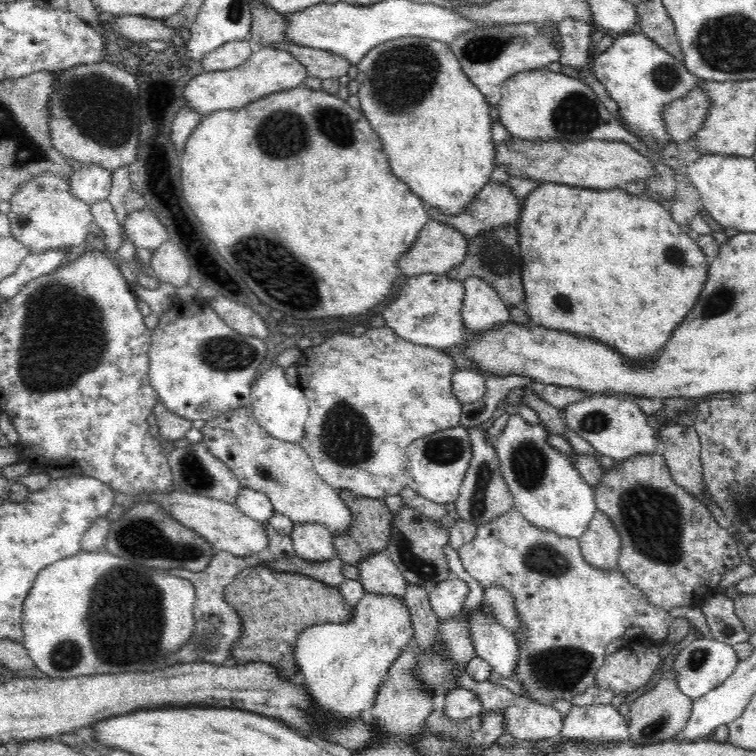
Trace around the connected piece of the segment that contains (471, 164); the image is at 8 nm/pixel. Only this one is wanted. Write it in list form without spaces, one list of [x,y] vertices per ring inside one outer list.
[[[416,36],[389,40],[372,48],[370,52],[367,52],[361,58],[357,74],[356,81],[359,83],[357,96],[360,101],[360,110],[380,137],[381,147],[387,156],[392,172],[410,187],[412,193],[416,193],[422,199],[427,209],[436,207],[446,215],[457,215],[464,212],[469,202],[476,196],[476,193],[480,192],[480,189],[490,181],[492,170],[496,167],[496,143],[492,140],[492,132],[490,131],[490,124],[492,123],[490,121],[490,104],[482,92],[480,92],[480,89],[468,79],[468,76],[462,70],[462,65],[456,58],[454,51],[452,51],[451,45],[444,41]]]

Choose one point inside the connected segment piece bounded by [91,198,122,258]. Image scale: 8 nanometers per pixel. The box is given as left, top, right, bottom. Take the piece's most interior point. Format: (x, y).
(104, 216)

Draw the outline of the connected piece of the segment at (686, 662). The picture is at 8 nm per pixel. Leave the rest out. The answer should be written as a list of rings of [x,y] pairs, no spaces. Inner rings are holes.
[[[702,636],[692,640],[688,646],[680,650],[675,656],[672,669],[676,671],[680,691],[696,700],[720,686],[734,672],[739,662],[738,655],[731,644]]]

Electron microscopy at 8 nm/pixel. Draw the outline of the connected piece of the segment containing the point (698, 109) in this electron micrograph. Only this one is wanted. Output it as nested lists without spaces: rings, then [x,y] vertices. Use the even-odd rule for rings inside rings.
[[[697,86],[686,96],[668,103],[663,119],[671,140],[680,144],[695,136],[706,120],[710,107],[709,96]]]

